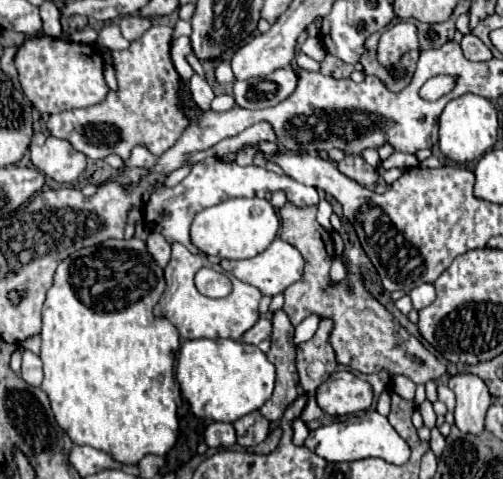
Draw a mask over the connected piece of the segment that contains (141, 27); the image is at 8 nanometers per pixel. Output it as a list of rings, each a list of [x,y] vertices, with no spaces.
[[[122,17],[120,29],[128,41],[136,41],[150,27],[150,19],[146,17]]]

